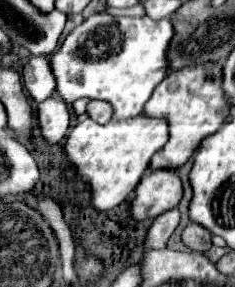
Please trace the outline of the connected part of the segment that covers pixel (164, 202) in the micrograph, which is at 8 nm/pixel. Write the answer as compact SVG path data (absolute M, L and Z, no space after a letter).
M177 170L145 172L145 178L137 184L133 198L129 200L129 212L135 222L145 218L157 218L159 214L175 208L183 196L183 186Z

